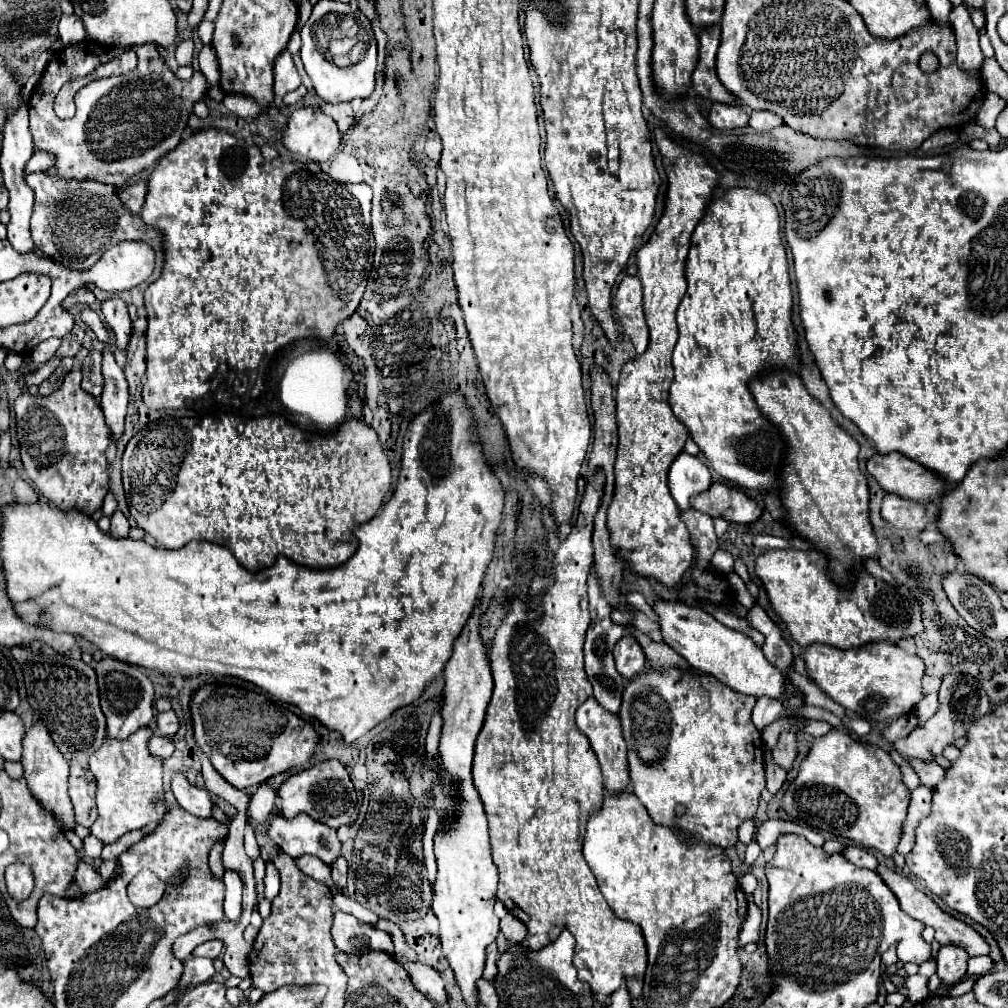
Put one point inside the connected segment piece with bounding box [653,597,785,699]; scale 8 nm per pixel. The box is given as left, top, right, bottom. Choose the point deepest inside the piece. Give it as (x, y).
(732, 657)

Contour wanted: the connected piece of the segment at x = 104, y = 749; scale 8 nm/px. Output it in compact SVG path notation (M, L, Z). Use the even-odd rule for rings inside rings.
M149 727L133 733L133 737L125 741L109 741L105 739L99 751L91 757L91 773L97 781L97 809L99 819L91 825L91 833L101 839L105 845L117 841L121 835L141 829L151 821L159 821L165 813L163 803L163 761L157 761L147 749L147 741L153 735ZM153 799L159 799L155 803Z

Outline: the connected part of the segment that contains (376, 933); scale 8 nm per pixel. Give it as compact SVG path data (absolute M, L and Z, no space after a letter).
M343 911L335 913L333 941L337 949L345 953L369 953L373 949L393 953L393 941L385 931L379 931L377 927Z

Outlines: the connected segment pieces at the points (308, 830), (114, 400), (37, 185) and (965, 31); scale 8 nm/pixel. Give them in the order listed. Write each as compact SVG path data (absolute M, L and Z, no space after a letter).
M305 813L293 821L285 821L281 815L273 817L269 821L269 837L293 859L301 855L315 855L329 865L341 855L337 831L305 817Z
M109 351L103 353L103 377L105 377L105 391L101 397L101 409L105 413L111 437L113 441L117 441L125 431L123 425L129 405L129 391L123 369L119 369L115 357Z
M29 173L29 185L35 191L35 211L33 211L33 241L39 251L49 259L65 265L67 269L87 271L91 269L101 253L121 241L149 241L157 253L157 265L151 275L151 283L161 275L165 261L163 235L147 227L141 215L133 215L119 199L121 187L105 185L89 179L59 179L47 173Z
M959 5L951 11L951 23L953 23L955 39L957 39L957 65L959 65L959 69L977 71L985 57L979 49L979 31L975 29L965 5Z

